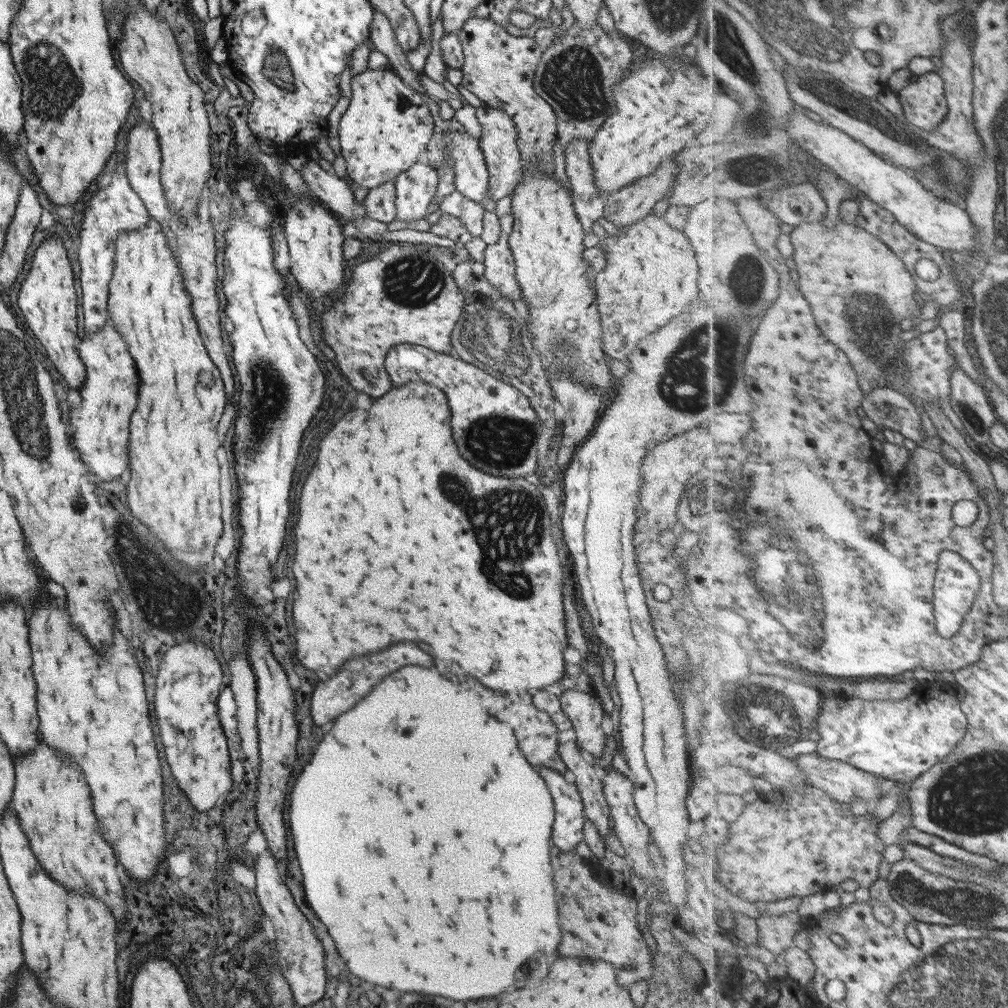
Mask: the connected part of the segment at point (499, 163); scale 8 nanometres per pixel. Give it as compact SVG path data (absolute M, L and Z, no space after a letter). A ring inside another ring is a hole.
M485 104L476 110L476 118L478 118L480 126L482 126L479 148L484 155L489 172L488 194L494 200L499 201L501 198L513 194L513 190L521 179L524 170L521 153L518 145L516 145L517 130L512 119L506 116L502 110L490 108Z

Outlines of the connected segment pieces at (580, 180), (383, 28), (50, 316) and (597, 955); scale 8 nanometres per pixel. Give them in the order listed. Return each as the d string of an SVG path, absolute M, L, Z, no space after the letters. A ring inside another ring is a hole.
M576 138L565 150L565 170L573 196L588 196L590 200L597 190L592 174L588 146L584 138Z
M373 8L369 41L371 48L389 58L389 67L406 86L426 96L429 95L427 80L422 73L416 73L411 69L410 63L406 60L406 51L399 45L390 21L376 8Z
M48 237L36 249L30 272L20 286L18 306L28 328L46 349L49 360L54 363L58 373L64 376L63 380L74 390L82 386L86 380L86 365L76 347L78 294L74 289L74 272L60 240Z
M554 844L550 847L550 864L555 878L560 930L562 930L562 942L558 946L558 952L562 956L582 956L582 958L592 958L594 962L602 959L612 963L618 974L620 986L629 986L639 980L650 981L653 975L653 958L650 954L650 946L639 929L638 919L636 919L637 902L633 894L628 890L621 891L610 880L600 880L592 874L592 868L584 864L580 855L560 850Z

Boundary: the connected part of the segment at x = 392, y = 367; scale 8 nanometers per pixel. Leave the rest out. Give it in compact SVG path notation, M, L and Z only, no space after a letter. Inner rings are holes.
M408 343L389 348L385 369L394 387L410 381L424 381L443 391L450 407L456 446L474 468L510 479L538 471L542 452L539 418L528 397L514 386L496 380L496 372L473 366L460 357Z

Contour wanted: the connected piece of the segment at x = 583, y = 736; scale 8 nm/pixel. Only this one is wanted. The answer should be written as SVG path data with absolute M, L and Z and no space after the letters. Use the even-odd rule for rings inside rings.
M575 688L565 690L559 698L562 710L572 721L577 745L588 756L600 756L606 744L606 735L610 732L602 724L603 703L590 692L584 693Z

